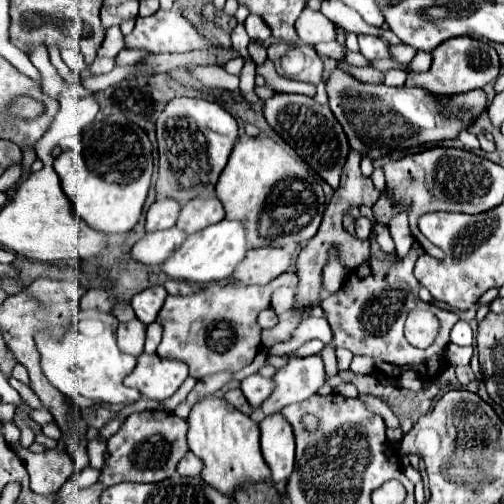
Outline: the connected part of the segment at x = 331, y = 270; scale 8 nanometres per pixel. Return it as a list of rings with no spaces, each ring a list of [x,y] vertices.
[[[328,259],[324,267],[324,287],[330,293],[336,293],[344,285],[346,277],[348,277],[348,269],[344,269],[344,265],[338,259]]]

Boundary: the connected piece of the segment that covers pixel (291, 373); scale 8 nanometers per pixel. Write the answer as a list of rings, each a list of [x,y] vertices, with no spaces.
[[[312,355],[304,359],[290,357],[290,363],[282,367],[274,377],[276,381],[274,393],[262,403],[264,415],[280,413],[286,405],[300,403],[312,397],[318,391],[318,387],[322,387],[324,377],[326,371],[320,355]]]

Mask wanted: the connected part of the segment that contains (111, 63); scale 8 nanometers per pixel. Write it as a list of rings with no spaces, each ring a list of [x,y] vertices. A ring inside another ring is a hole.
[[[96,57],[92,67],[90,67],[90,73],[92,75],[100,75],[100,73],[110,73],[112,69],[116,67],[116,61],[110,59],[110,57]]]

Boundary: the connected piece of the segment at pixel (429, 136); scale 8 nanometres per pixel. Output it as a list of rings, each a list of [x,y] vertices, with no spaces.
[[[336,67],[330,73],[326,91],[328,105],[344,127],[352,151],[362,157],[370,155],[370,159],[380,159],[392,151],[410,149],[414,145],[456,139],[460,131],[470,129],[470,125],[484,111],[482,89],[458,95],[434,95],[422,87],[388,87],[384,83],[364,83],[342,67]]]

